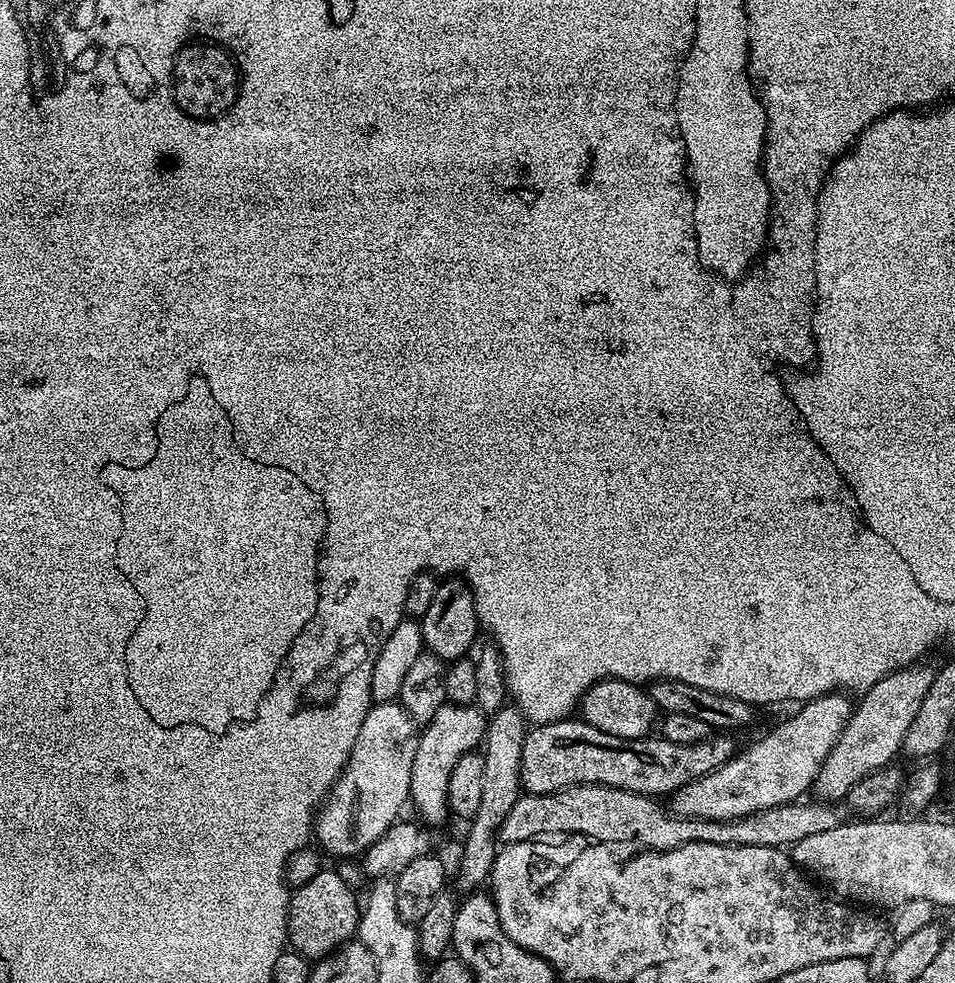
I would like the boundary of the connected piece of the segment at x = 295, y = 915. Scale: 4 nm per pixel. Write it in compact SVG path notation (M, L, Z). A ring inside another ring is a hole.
M339 871L316 872L300 889L293 891L288 906L288 944L291 951L302 954L309 962L317 962L342 947L357 935L361 905L356 905L357 893L342 882Z

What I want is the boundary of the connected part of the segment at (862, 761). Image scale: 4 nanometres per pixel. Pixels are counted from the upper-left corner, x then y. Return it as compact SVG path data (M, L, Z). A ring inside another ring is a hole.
M917 662L909 668L900 668L886 678L874 682L867 692L859 697L853 707L852 716L844 721L844 729L830 754L826 754L826 762L822 762L822 770L818 770L814 792L824 802L840 802L862 778L866 778L877 768L887 768L897 755L901 755L906 730L914 722L918 710L922 706L922 698L926 698L926 690L934 682L936 672L927 668L927 663Z

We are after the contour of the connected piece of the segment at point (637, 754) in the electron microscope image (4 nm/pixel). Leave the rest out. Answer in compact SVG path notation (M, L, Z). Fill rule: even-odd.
M580 718L559 720L553 724L537 724L528 728L528 736L524 740L526 775L522 780L523 787L534 795L550 795L578 784L604 784L608 788L630 790L643 796L668 798L682 786L718 770L718 766L722 766L738 751L738 744L735 744L733 737L728 734L716 734L690 746L682 746L678 742L663 738L652 739L614 738L614 734L602 734L602 730L585 724Z

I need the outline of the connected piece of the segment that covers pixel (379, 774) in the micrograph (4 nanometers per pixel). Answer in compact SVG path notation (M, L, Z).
M398 702L391 704L377 704L373 703L372 707L368 709L366 718L362 722L362 730L358 730L358 738L354 742L354 746L348 755L348 763L340 776L332 784L332 789L329 790L327 796L324 797L318 811L314 816L314 840L315 843L320 843L326 851L332 856L344 856L340 858L356 858L365 853L372 843L378 842L383 835L390 830L392 824L401 819L400 811L404 808L404 803L409 803L410 797L408 791L410 790L410 766L414 766L414 750L418 746L420 737L418 735L418 725L416 721L410 718L410 714Z

